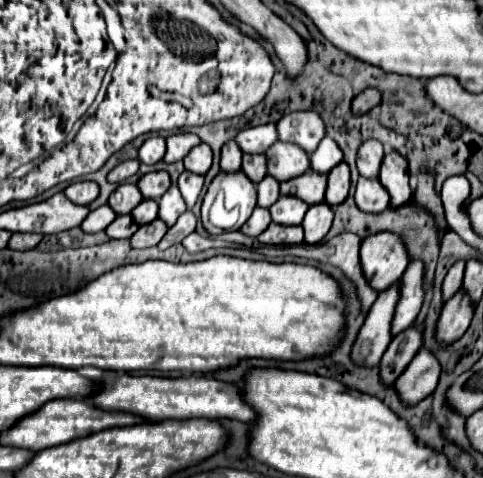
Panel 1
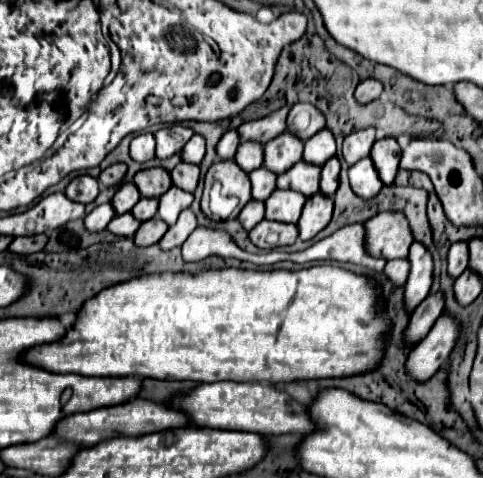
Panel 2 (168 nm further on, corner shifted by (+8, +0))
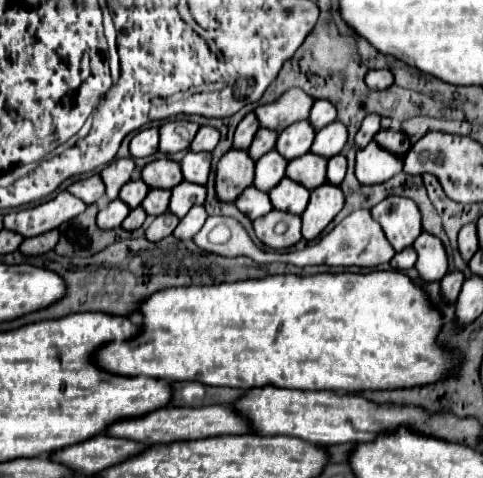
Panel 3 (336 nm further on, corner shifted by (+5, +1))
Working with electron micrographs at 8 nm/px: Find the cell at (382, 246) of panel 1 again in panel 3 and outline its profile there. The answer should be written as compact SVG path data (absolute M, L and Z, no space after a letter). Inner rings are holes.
M389 196L383 202L371 208L373 218L381 224L387 240L401 252L403 248L411 246L415 238L423 232L421 230L421 212L417 204L403 196Z

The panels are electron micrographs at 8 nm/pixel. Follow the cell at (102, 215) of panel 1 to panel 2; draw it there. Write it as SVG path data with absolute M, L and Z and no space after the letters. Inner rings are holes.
M104 203L104 205L98 205L92 213L88 213L84 217L84 227L92 233L98 233L98 231L104 231L106 225L112 221L114 217L114 207L110 203Z

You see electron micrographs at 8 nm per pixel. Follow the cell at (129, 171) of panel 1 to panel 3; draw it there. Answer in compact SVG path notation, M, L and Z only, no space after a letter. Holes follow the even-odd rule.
M117 158L101 172L101 178L103 178L105 186L107 186L109 200L115 200L119 196L121 186L131 180L133 170L135 170L135 164L133 164L131 158Z

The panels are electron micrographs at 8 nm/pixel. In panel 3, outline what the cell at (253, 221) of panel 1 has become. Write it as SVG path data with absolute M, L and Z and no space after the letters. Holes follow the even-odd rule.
M249 186L247 190L243 190L243 194L239 194L239 198L235 200L235 206L249 218L249 220L257 220L265 214L269 214L273 210L271 202L269 202L269 194L267 192L259 192L255 186Z

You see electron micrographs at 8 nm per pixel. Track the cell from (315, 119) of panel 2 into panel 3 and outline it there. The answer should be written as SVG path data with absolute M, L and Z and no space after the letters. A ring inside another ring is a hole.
M315 100L313 108L311 108L309 122L311 122L317 130L321 130L323 126L335 122L335 118L337 118L337 110L335 110L335 106L333 106L331 102L327 102L327 100Z

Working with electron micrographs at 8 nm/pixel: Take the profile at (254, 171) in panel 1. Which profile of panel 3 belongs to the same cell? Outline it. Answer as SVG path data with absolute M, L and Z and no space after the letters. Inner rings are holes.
M259 128L259 132L255 134L255 138L253 138L253 144L249 146L249 156L253 158L253 160L259 160L263 154L267 154L269 150L273 150L275 148L275 142L277 142L277 136L279 134L275 134L273 130L267 130L267 128Z

